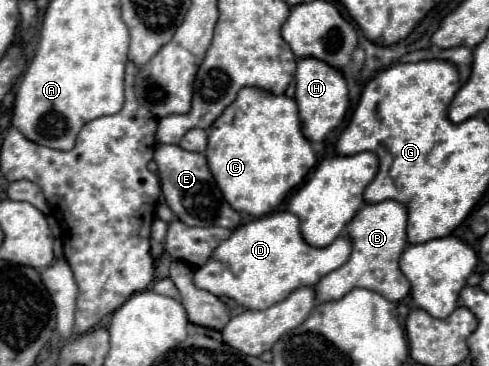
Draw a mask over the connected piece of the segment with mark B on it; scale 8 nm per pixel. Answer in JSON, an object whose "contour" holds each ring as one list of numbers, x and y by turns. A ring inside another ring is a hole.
{"contour":[[385,200,379,204,363,206,355,214,355,218,347,224,347,236,353,238,351,256,341,268,329,272,317,282,315,286,317,300,339,300,347,292,351,292,355,286,375,290,377,294,383,294,383,298,391,302,403,300,411,290,409,280,399,268,399,256,407,248,407,232,405,232,407,218,409,218,407,206,395,200]]}

